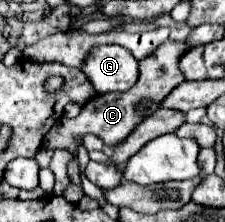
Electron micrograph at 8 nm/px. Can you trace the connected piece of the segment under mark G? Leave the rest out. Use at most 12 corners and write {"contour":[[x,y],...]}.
{"contour":[[116,44],[94,46],[80,70],[98,94],[124,92],[138,62]]}

